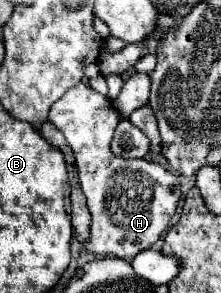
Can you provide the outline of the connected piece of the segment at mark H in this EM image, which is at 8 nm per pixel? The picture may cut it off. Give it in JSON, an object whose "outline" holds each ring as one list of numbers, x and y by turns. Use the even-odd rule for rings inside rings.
{"outline":[[86,85,72,87,50,107,48,119,64,133,74,151,78,181,88,199,92,215,90,237,80,243,80,251,96,253,102,257,132,259,144,249,150,249,168,229,170,219,180,201,180,181,162,165,146,159,114,157,110,139,120,123,118,111,108,97,102,97]]}

